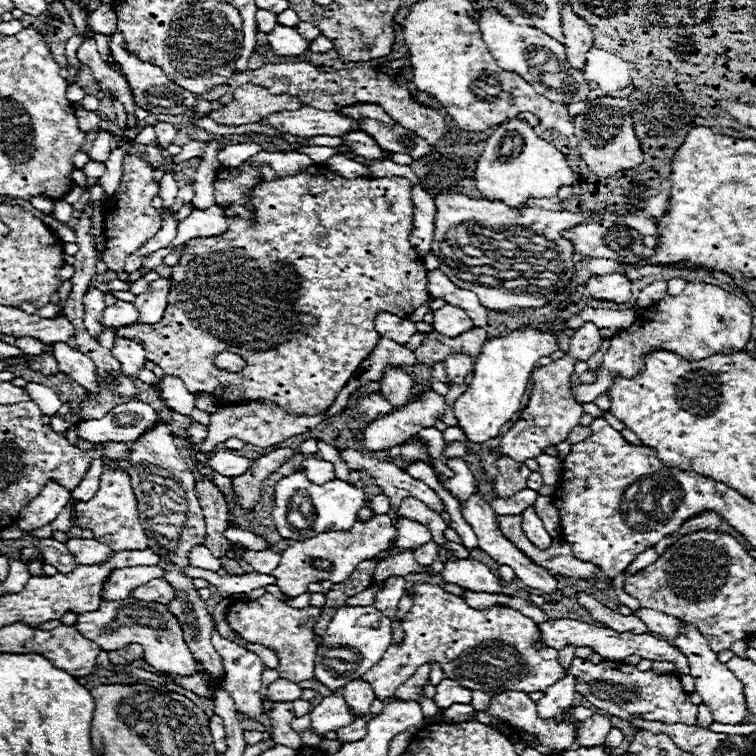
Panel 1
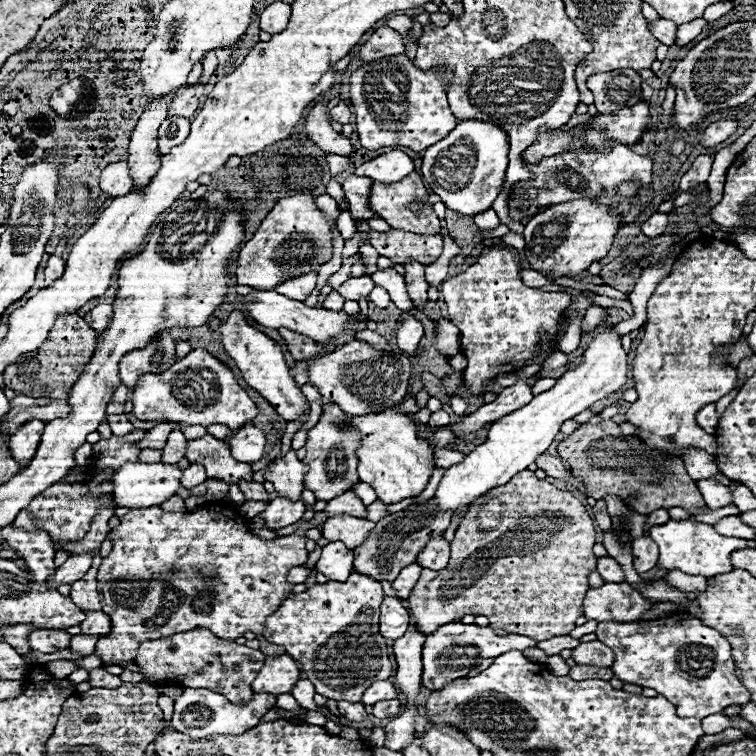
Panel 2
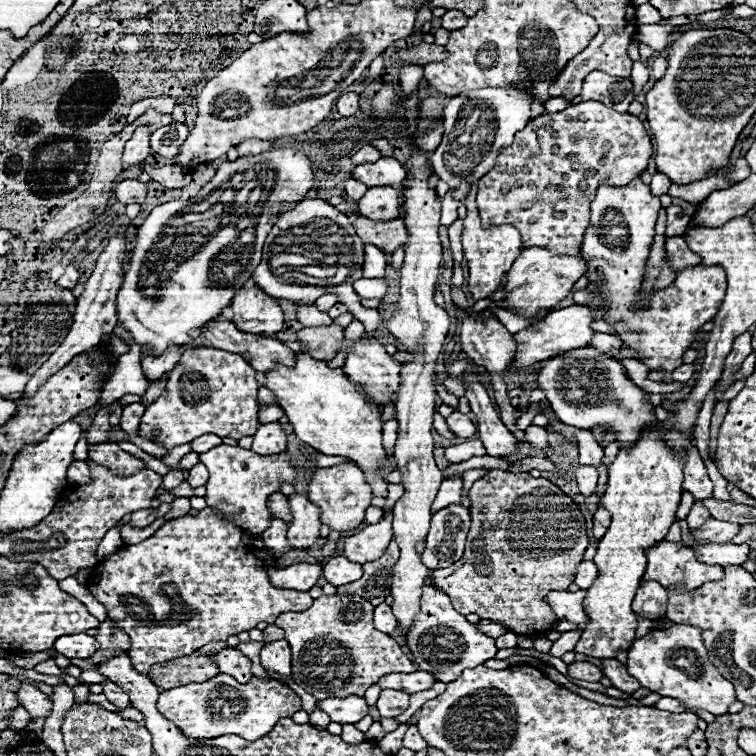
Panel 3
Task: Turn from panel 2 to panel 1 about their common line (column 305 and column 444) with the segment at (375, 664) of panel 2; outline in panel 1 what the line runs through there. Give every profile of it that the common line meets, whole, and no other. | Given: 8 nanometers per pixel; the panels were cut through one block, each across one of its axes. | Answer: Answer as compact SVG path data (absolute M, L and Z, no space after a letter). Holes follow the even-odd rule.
M418 584L408 590L408 594L414 596L414 606L402 618L406 632L404 642L390 646L382 660L360 676L364 682L368 680L378 700L392 698L396 688L404 684L418 666L434 660L442 664L446 678L458 680L464 688L484 690L488 694L508 688L528 694L542 692L556 684L556 680L568 676L554 648L538 650L532 646L532 642L538 640L538 626L518 610L504 606L474 610L460 596L448 594L434 584Z

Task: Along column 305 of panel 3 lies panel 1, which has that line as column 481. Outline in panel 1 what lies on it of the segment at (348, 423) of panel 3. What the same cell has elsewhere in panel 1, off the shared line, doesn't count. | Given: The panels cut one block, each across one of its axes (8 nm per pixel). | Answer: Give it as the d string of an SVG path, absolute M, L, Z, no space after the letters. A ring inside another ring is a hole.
M526 326L482 346L482 354L474 364L472 382L468 390L454 402L454 416L470 442L486 442L498 436L500 428L520 410L520 402L536 362L542 356L550 356L558 350L558 336L560 328L542 330L536 326Z

